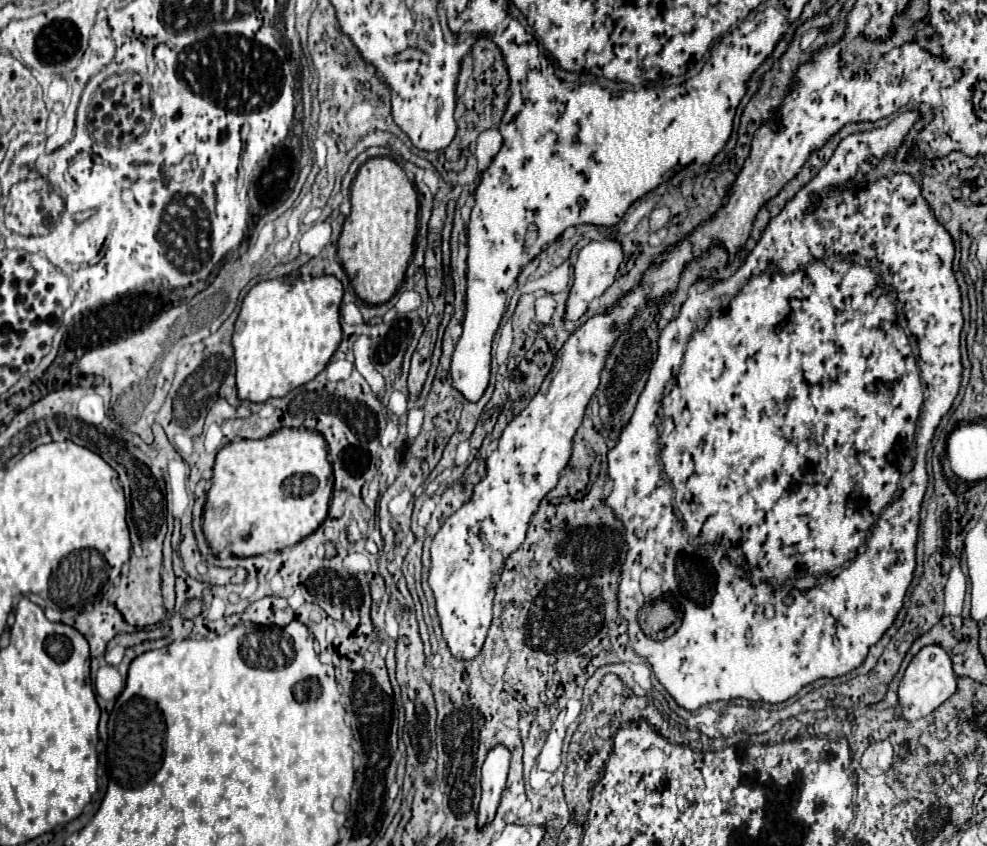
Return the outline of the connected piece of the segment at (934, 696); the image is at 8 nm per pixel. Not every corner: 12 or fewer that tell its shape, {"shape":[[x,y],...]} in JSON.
{"shape":[[936,644],[900,682],[902,716],[928,716],[956,694],[950,656]]}

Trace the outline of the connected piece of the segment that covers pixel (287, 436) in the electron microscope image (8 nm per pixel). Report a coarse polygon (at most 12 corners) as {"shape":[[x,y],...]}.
{"shape":[[306,428],[226,444],[204,536],[258,556],[328,516],[328,444]]}

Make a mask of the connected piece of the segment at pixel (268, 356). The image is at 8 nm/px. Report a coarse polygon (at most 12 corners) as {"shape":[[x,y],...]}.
{"shape":[[336,276],[264,280],[234,324],[242,402],[314,380],[342,342]]}

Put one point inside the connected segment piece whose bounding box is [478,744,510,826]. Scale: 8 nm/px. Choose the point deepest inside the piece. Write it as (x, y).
(495, 769)

